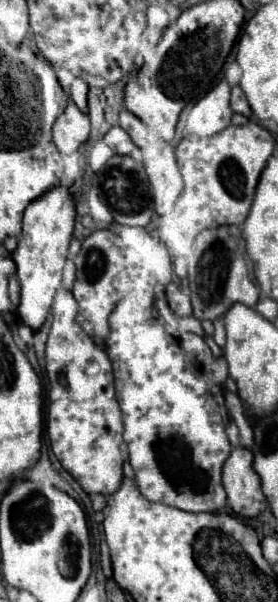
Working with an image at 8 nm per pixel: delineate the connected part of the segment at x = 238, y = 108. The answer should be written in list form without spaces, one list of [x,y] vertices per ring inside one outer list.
[[[233,86],[233,92],[231,92],[231,108],[233,108],[233,112],[239,112],[239,114],[243,114],[247,118],[251,116],[251,108],[249,108],[249,104],[245,100],[245,94],[243,94],[243,90],[239,86]]]

